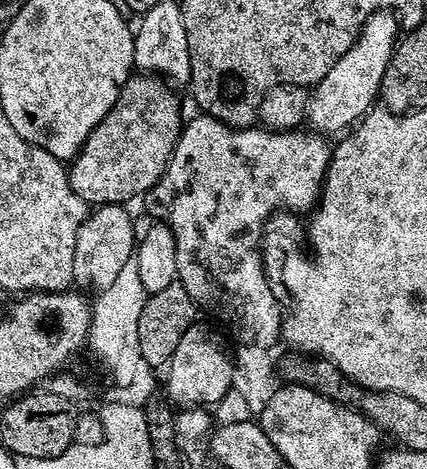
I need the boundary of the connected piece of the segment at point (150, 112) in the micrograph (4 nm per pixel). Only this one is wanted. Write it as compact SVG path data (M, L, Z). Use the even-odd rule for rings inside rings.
M133 74L121 88L111 110L91 130L87 142L73 157L67 171L71 190L90 206L124 205L132 196L148 193L155 187L181 136L181 104L162 77L156 74Z

